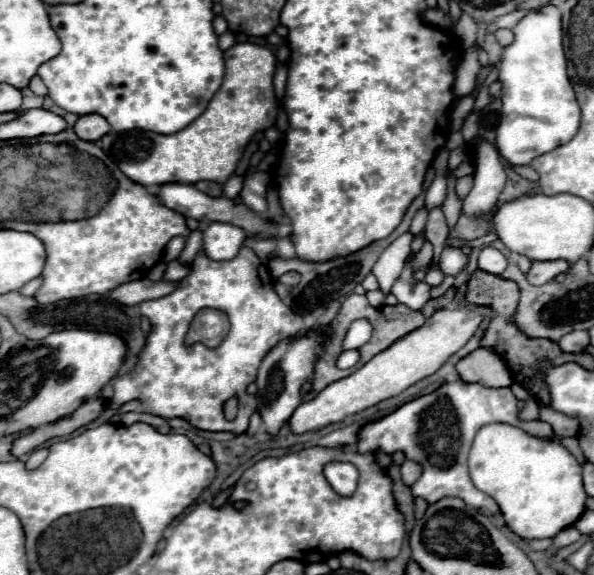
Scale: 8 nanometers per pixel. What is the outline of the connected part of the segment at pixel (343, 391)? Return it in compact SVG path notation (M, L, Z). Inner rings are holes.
M463 306L457 310L435 312L431 318L427 318L427 322L421 328L417 328L417 332L409 332L401 340L395 340L389 348L385 348L385 352L379 352L377 356L373 356L373 360L363 364L357 372L329 384L325 390L317 394L317 398L299 404L287 422L291 432L305 434L335 422L343 422L351 414L363 412L365 408L375 406L381 400L401 394L421 378L439 370L441 364L451 354L463 348L487 314L489 314L489 308L479 308L479 306L471 306L471 308Z

